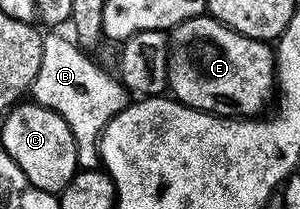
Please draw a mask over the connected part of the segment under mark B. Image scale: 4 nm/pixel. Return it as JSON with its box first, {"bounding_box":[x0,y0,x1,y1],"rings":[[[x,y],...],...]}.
{"bounding_box":[30,30,129,170],"rings":[[[51,30],[43,37],[41,68],[31,84],[30,99],[65,118],[65,126],[75,139],[79,168],[95,170],[100,167],[99,135],[108,122],[129,103],[129,93],[114,75],[98,68],[88,53],[70,35],[58,36]]]}

